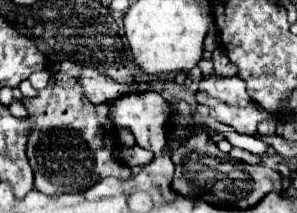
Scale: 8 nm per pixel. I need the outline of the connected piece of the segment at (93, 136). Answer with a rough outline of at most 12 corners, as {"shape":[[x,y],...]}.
{"shape":[[57,72],[23,104],[39,192],[131,178],[109,104]]}

